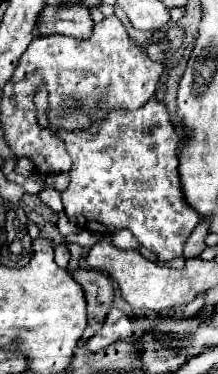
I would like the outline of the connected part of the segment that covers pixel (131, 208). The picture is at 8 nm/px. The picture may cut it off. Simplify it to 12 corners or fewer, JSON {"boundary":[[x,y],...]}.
{"boundary":[[165,103],[55,129],[71,223],[161,261],[201,221]]}

